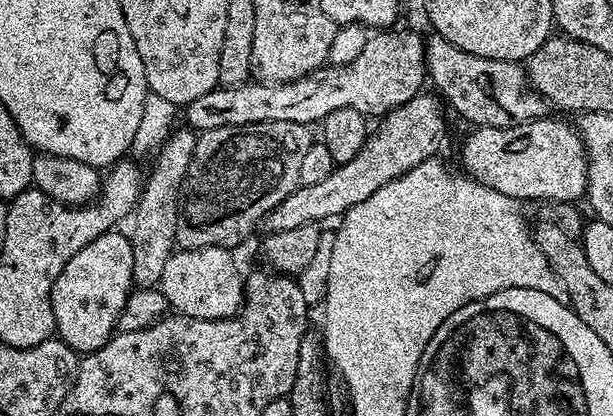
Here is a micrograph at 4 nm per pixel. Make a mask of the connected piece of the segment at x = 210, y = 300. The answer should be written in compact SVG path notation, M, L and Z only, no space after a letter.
M203 247L202 249L173 250L166 261L166 269L162 269L162 277L158 289L168 298L169 308L173 312L188 315L191 319L230 319L240 310L244 301L245 276L240 275L240 267L231 250L226 247Z

